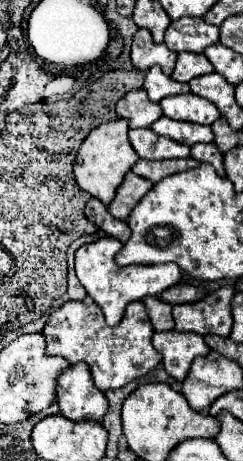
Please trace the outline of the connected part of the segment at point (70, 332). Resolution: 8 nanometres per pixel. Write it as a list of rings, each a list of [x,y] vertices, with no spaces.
[[[66,302],[48,316],[48,324],[42,334],[46,336],[46,352],[50,356],[64,356],[70,364],[86,362],[96,388],[102,392],[126,386],[128,382],[148,374],[162,360],[160,352],[152,346],[154,328],[142,302],[128,304],[124,320],[116,328],[106,326],[104,314],[94,302]]]

